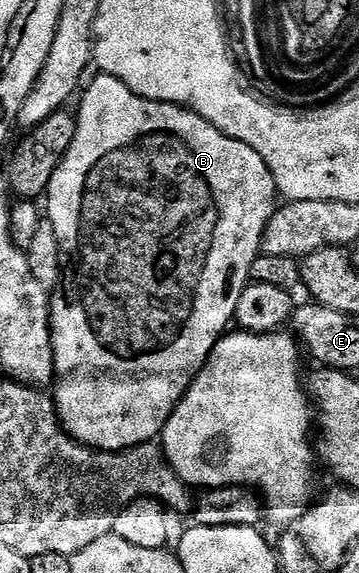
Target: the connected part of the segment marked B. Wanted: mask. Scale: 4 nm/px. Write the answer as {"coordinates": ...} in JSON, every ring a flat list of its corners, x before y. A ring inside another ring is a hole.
{"coordinates":[[97,73,95,77,89,86,87,83,83,87,84,99,76,114,74,140,64,153,64,159,54,172,46,191,46,221,54,228,54,236,58,236,62,259,60,284,50,294,52,362,56,366,54,405,60,425,69,438,84,446,91,446,93,450,128,450,163,435,172,411,184,399,193,380,200,375,216,343,233,325,238,296,242,296,245,286,249,285,251,265,261,253,260,241,264,229,278,208,278,191,266,160,262,160,262,156,258,156,250,144,242,144,242,140,226,136,214,128,214,124,202,120,202,116,183,106,139,98,134,91,126,88,126,84,122,84,122,80,114,76]]}

